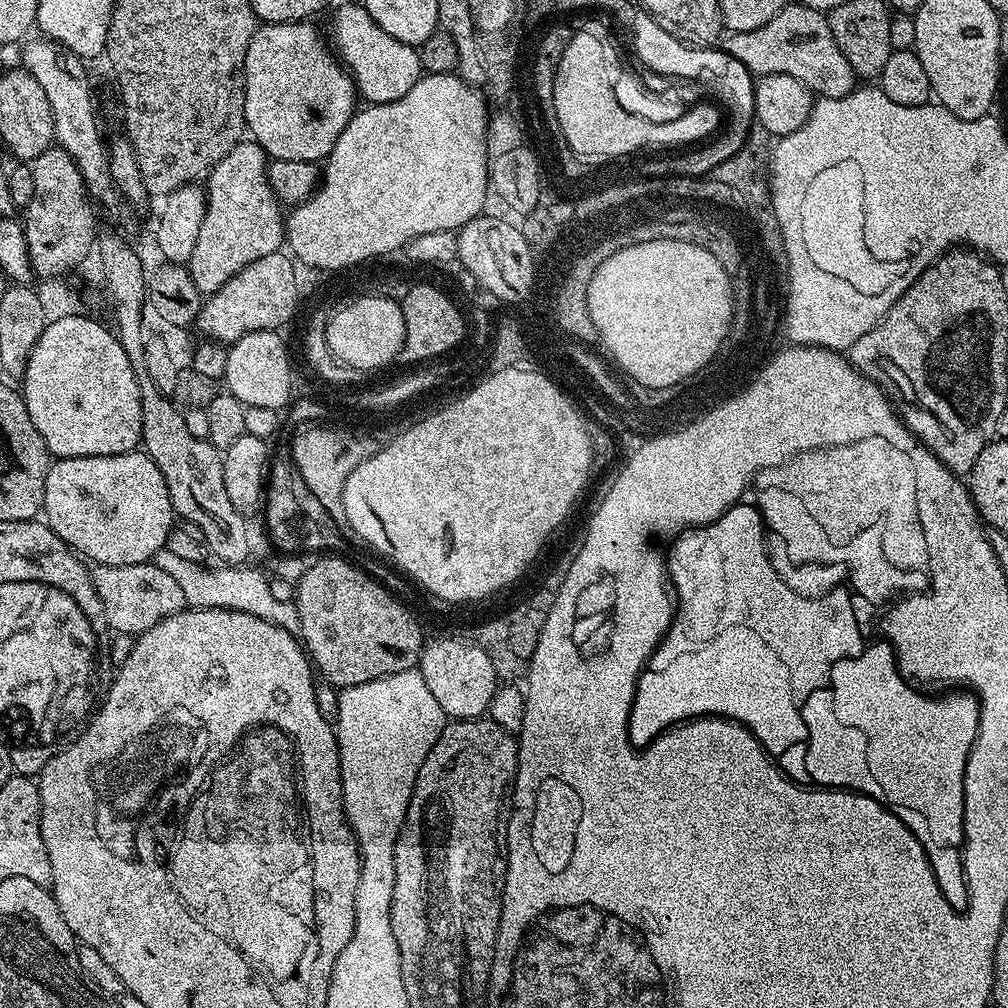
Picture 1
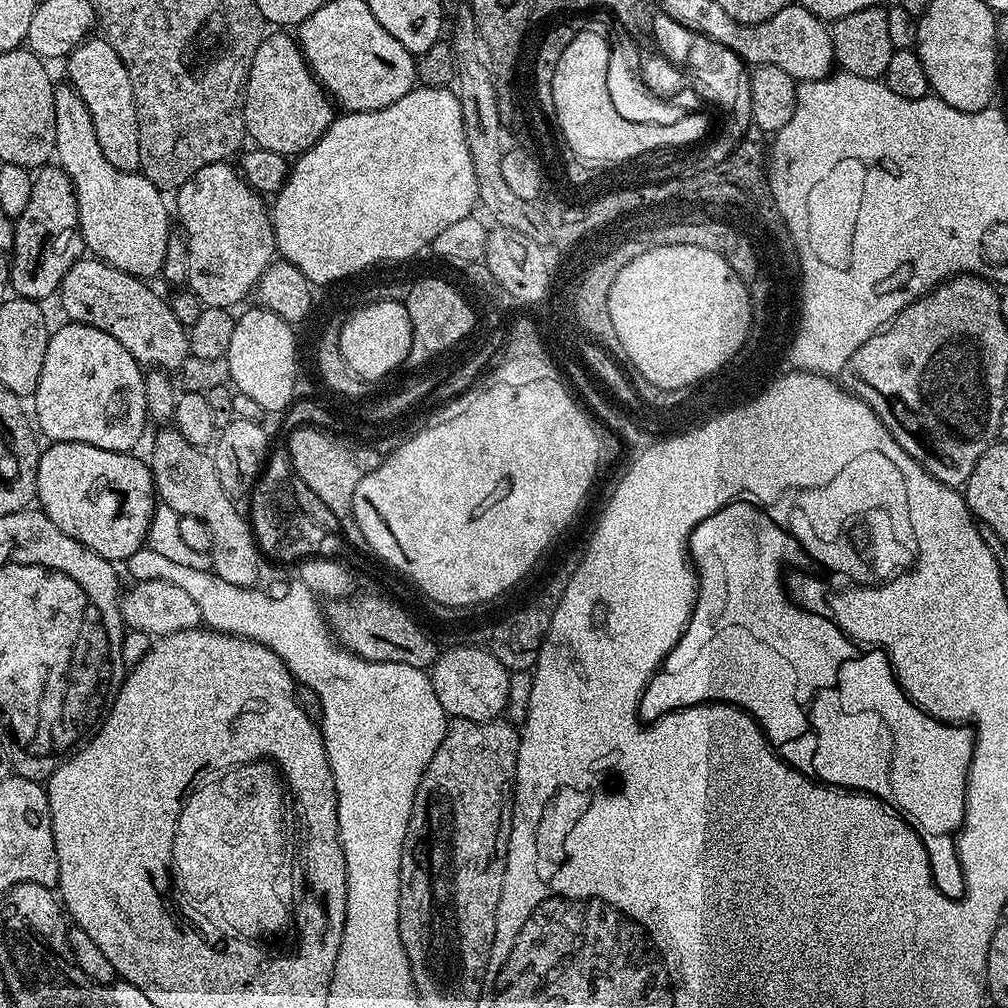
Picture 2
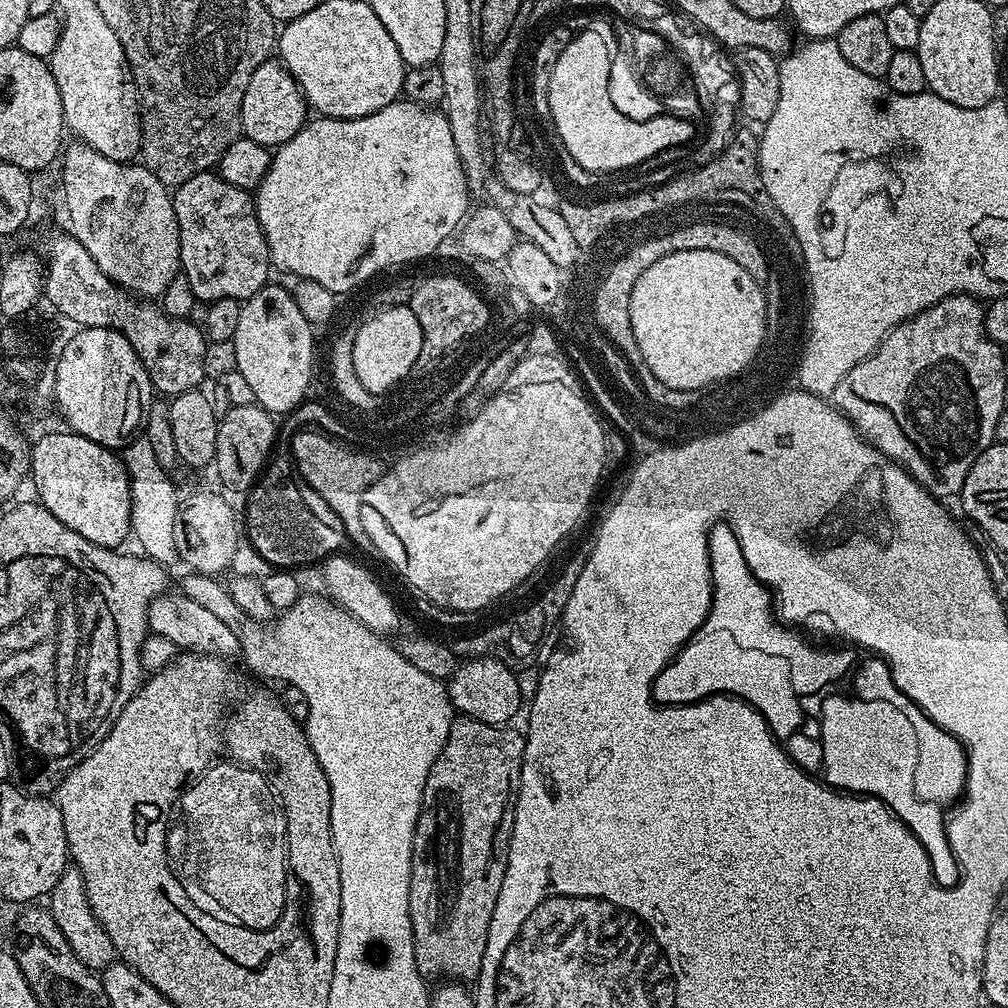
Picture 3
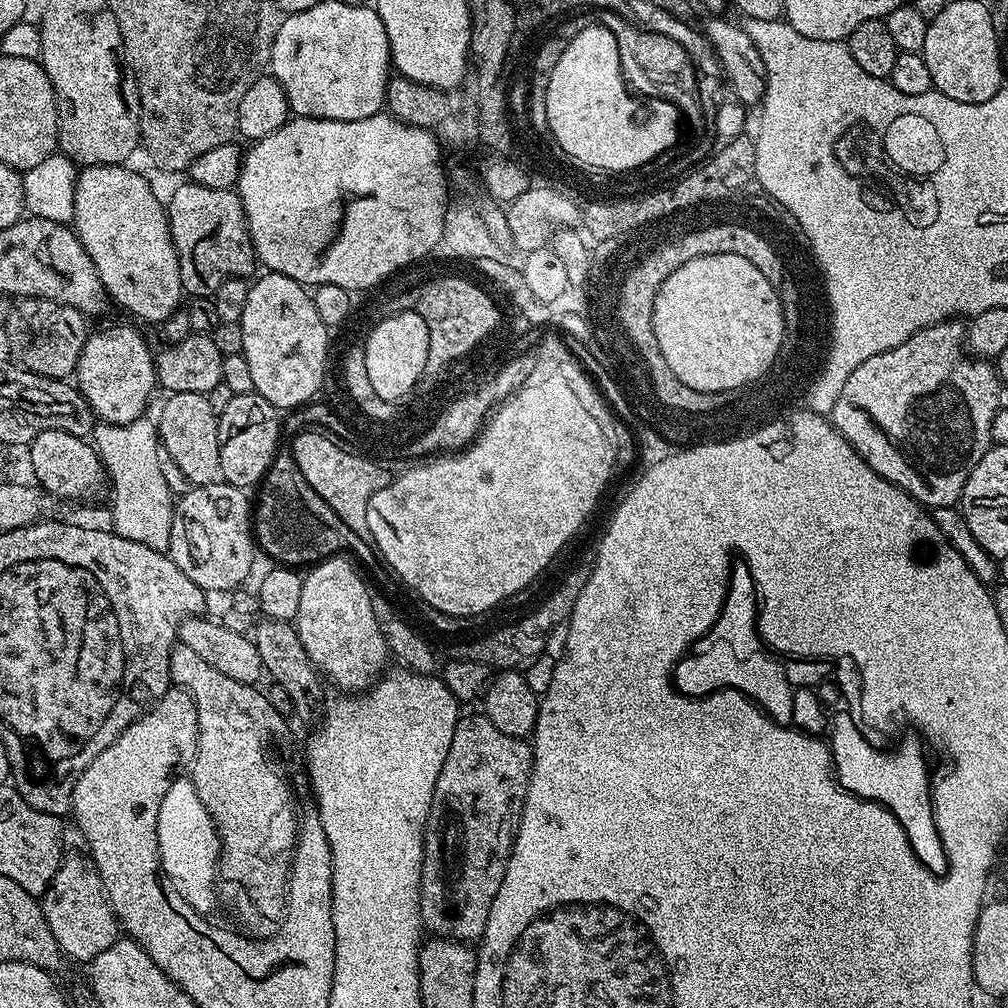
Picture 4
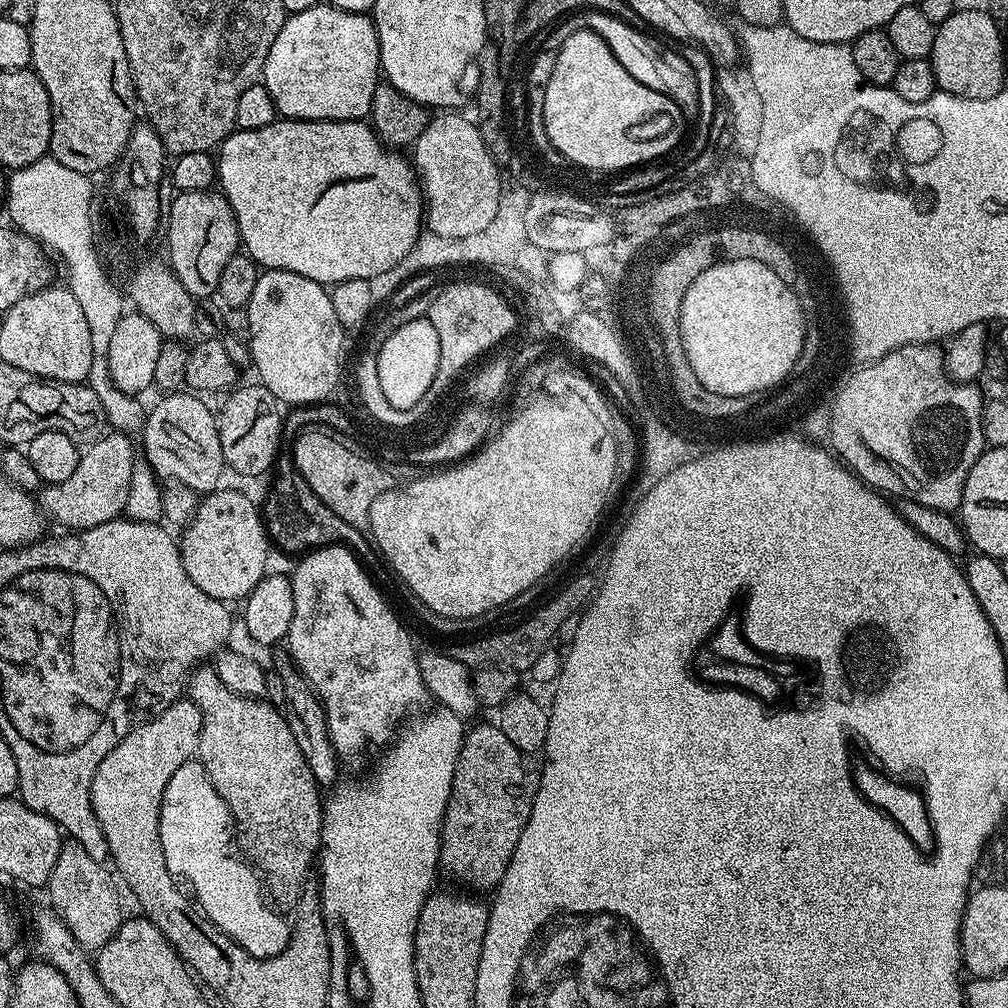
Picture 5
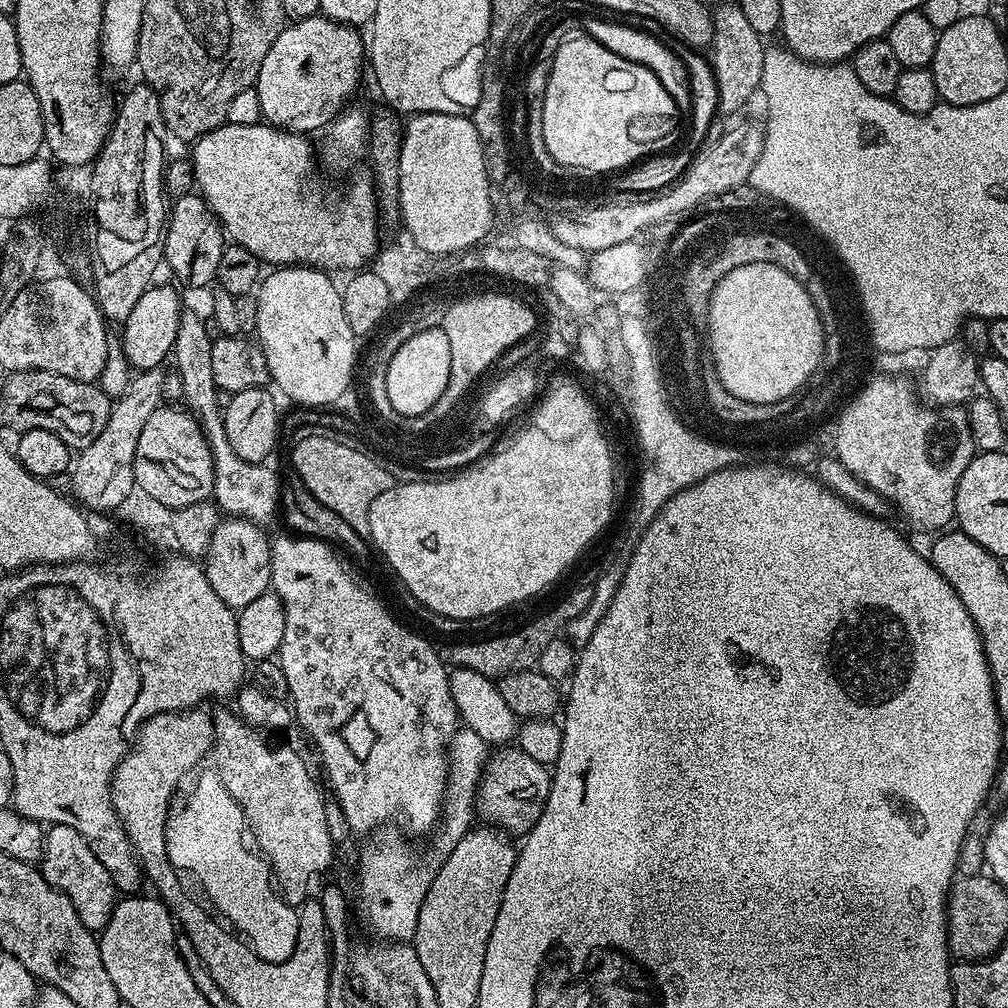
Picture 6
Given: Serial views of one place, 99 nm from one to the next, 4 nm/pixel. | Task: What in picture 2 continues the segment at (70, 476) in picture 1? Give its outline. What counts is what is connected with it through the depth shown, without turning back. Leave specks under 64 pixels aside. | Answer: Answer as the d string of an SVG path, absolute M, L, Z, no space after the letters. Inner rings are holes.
M52 442L41 451L36 500L58 530L70 534L70 538L94 550L94 554L113 562L127 562L134 550L145 547L158 503L152 470L145 461L143 464L132 452L111 452L82 442Z

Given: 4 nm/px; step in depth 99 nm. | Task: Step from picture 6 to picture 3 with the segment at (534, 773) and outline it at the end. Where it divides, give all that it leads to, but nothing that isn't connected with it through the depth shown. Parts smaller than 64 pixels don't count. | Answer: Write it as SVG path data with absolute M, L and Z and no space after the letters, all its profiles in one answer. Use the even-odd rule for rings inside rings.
M461 715L453 719L446 746L442 746L434 766L430 766L414 830L410 874L414 958L425 978L444 976L440 978L472 982L479 977L482 958L486 954L490 918L494 918L498 890L502 890L502 878L508 865L508 847L524 761L524 736L512 728L488 725L472 716Z

